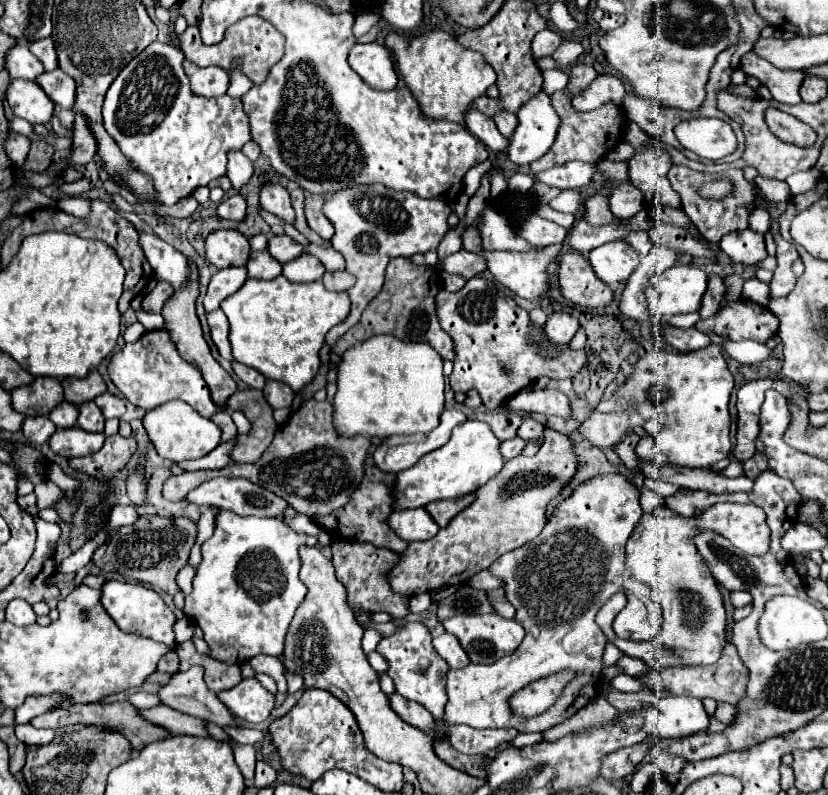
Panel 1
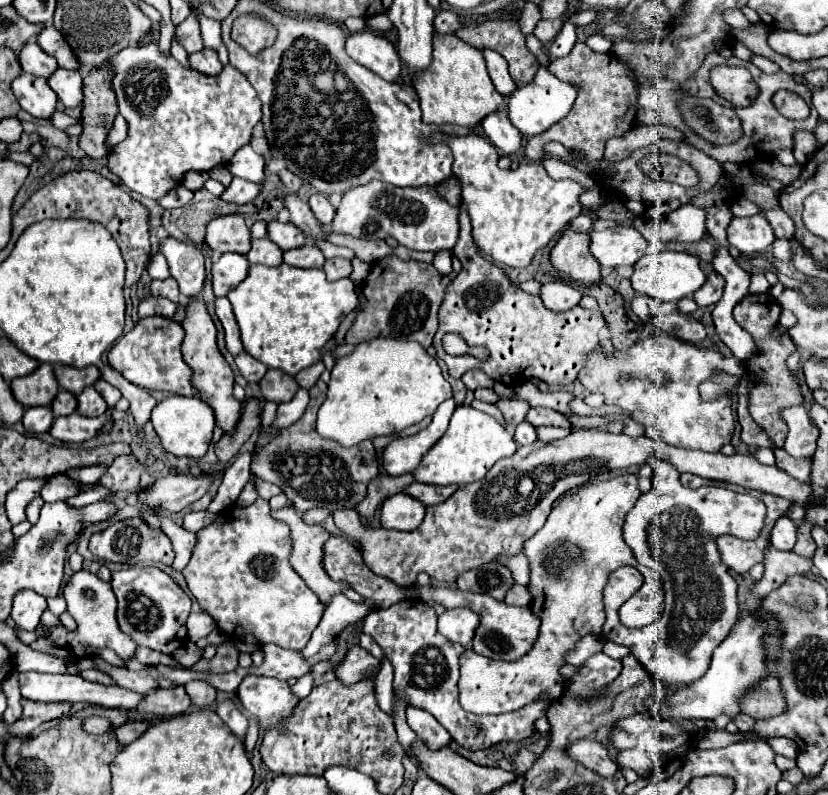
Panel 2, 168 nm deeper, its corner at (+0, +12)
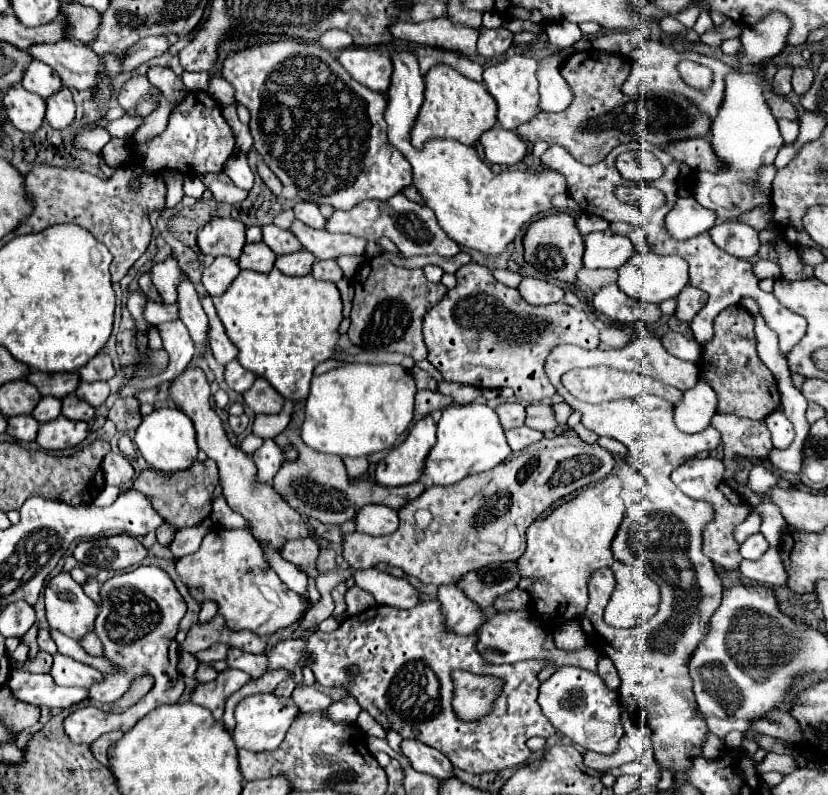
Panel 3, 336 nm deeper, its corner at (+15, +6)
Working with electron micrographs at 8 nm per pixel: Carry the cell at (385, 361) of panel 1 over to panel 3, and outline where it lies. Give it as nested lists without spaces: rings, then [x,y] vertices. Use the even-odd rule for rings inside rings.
[[[347,363],[311,379],[301,439],[307,447],[339,457],[361,457],[391,449],[413,421],[415,381],[401,365]]]

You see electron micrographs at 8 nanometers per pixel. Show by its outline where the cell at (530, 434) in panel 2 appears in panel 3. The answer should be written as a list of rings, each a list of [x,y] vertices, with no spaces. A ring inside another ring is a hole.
[[[519,427],[519,429],[507,431],[507,441],[509,441],[513,451],[521,451],[539,439],[543,439],[543,433],[531,429],[531,427]]]

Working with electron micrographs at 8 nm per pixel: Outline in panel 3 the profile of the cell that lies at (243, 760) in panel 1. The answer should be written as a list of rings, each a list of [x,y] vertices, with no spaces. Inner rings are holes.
[[[225,669],[219,673],[219,677],[211,683],[197,683],[197,687],[191,691],[191,701],[207,707],[215,719],[221,719],[223,705],[229,695],[239,691],[245,683],[249,683],[251,677],[239,669]]]

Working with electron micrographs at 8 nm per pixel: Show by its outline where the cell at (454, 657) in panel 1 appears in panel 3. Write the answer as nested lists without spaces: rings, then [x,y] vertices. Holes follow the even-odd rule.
[[[441,585],[437,599],[443,605],[443,615],[451,631],[477,633],[477,629],[487,621],[487,613],[477,603],[473,603],[457,585]]]

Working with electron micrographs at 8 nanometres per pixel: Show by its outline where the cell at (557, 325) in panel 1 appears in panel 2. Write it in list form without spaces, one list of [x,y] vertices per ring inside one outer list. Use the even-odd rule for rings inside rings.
[[[558,279],[558,281],[544,283],[540,297],[542,297],[546,309],[550,309],[554,313],[566,313],[580,303],[582,293],[576,289],[576,285]]]

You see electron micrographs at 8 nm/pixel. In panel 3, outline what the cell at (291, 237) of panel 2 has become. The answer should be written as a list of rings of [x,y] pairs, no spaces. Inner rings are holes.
[[[265,225],[263,227],[263,241],[277,253],[277,255],[287,255],[301,251],[299,239],[285,229],[279,229],[277,225]]]

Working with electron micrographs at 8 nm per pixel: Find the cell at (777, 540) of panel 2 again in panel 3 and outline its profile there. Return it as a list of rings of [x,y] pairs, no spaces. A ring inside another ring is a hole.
[[[755,533],[755,535],[747,537],[747,539],[745,539],[745,543],[741,543],[739,553],[741,553],[741,557],[743,557],[743,559],[757,561],[757,559],[767,551],[767,547],[769,547],[769,545],[767,545],[765,537],[763,537],[761,533]]]

